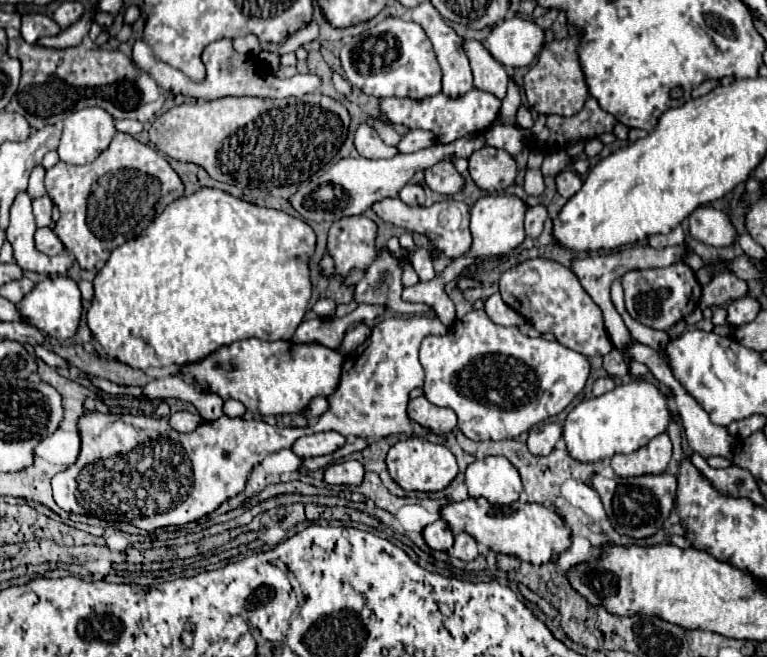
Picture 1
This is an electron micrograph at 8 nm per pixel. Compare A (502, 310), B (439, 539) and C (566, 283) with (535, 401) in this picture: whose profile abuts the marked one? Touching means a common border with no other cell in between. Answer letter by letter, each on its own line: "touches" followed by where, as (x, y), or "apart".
A: touches (496, 323)
B: apart
C: touches (572, 349)

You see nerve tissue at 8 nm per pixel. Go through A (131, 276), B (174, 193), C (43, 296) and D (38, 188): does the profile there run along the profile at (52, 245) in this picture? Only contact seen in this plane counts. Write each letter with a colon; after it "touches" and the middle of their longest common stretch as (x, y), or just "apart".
A: apart
B: touches (60, 239)
C: apart
D: apart

